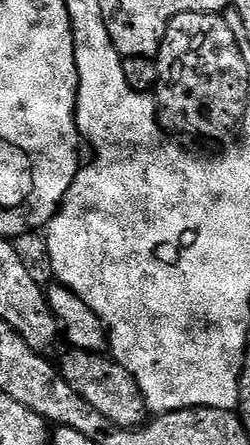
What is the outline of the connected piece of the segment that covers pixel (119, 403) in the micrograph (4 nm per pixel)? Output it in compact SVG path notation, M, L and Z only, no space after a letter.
M74 349L68 352L61 362L63 376L65 381L73 385L73 389L77 389L77 393L81 393L81 397L85 397L85 401L89 401L89 405L122 427L138 427L147 422L147 402L129 369L125 369L107 353Z

